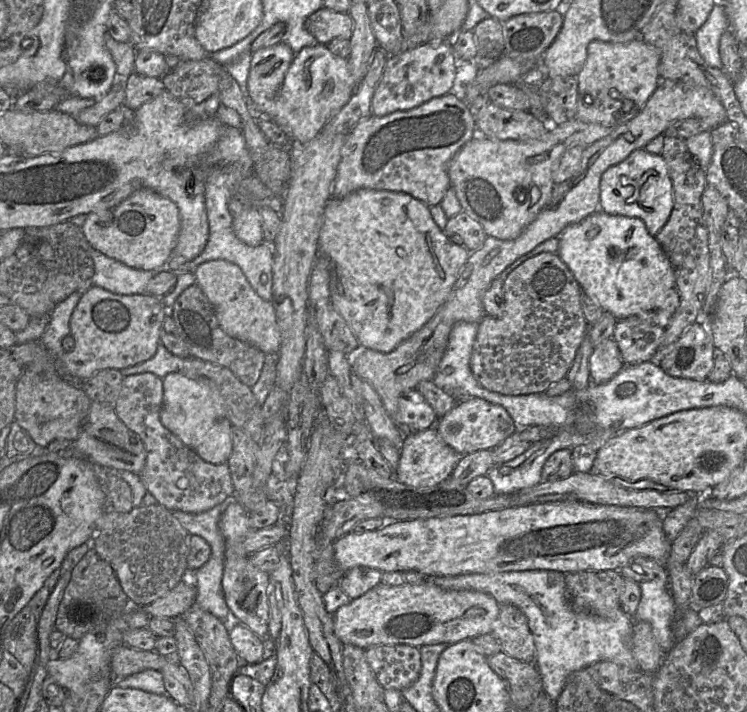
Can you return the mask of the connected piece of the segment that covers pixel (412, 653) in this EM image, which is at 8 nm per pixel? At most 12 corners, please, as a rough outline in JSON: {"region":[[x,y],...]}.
{"region":[[375,645],[365,658],[385,690],[420,675],[419,647]]}

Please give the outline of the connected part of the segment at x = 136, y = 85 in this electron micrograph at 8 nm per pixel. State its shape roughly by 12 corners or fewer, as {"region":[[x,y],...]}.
{"region":[[133,73],[124,108],[135,111],[166,90],[161,79]]}

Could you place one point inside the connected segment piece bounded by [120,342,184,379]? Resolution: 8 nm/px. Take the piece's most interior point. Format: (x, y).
(163, 362)

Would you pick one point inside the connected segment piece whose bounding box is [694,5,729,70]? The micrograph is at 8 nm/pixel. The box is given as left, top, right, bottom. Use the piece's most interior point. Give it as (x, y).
(708, 36)

